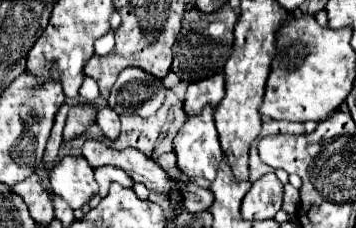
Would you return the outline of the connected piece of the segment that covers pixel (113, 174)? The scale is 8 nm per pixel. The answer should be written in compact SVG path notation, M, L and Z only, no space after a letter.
M110 165L94 169L94 177L99 186L98 195L101 198L107 196L109 193L109 185L111 185L113 181L121 183L123 187L131 187L131 185L133 185L131 177L127 177L127 173L123 173L123 169Z

